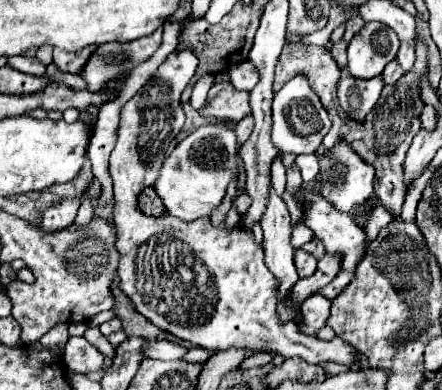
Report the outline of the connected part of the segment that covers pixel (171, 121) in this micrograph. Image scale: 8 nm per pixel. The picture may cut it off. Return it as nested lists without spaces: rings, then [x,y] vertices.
[[[176,48],[168,54],[168,58],[158,66],[156,74],[148,80],[142,90],[122,108],[120,124],[118,124],[118,140],[110,154],[110,174],[114,180],[114,226],[118,230],[118,252],[120,252],[120,290],[132,300],[134,308],[146,316],[158,328],[186,340],[194,346],[208,348],[208,350],[228,350],[228,348],[246,348],[250,352],[274,352],[282,354],[284,358],[304,358],[310,364],[324,364],[324,362],[338,362],[344,366],[352,366],[358,358],[356,350],[334,338],[330,342],[318,340],[316,336],[302,334],[294,322],[282,322],[276,312],[276,288],[278,282],[272,272],[264,264],[262,246],[254,242],[254,236],[248,234],[244,228],[234,226],[226,228],[222,222],[220,226],[212,226],[210,218],[198,218],[192,222],[178,220],[174,216],[146,216],[138,212],[138,196],[146,186],[152,186],[160,166],[164,162],[164,154],[174,140],[174,136],[184,126],[184,110],[180,106],[180,96],[188,82],[192,80],[198,66],[198,58],[190,48]]]

